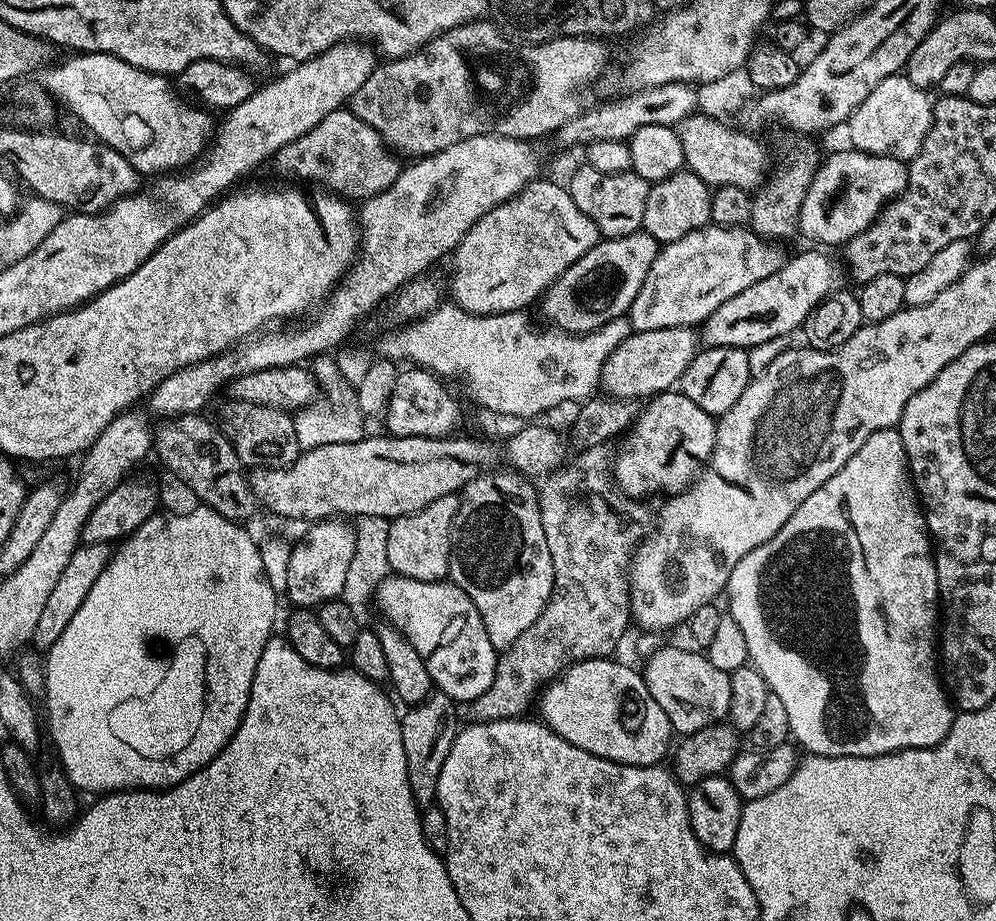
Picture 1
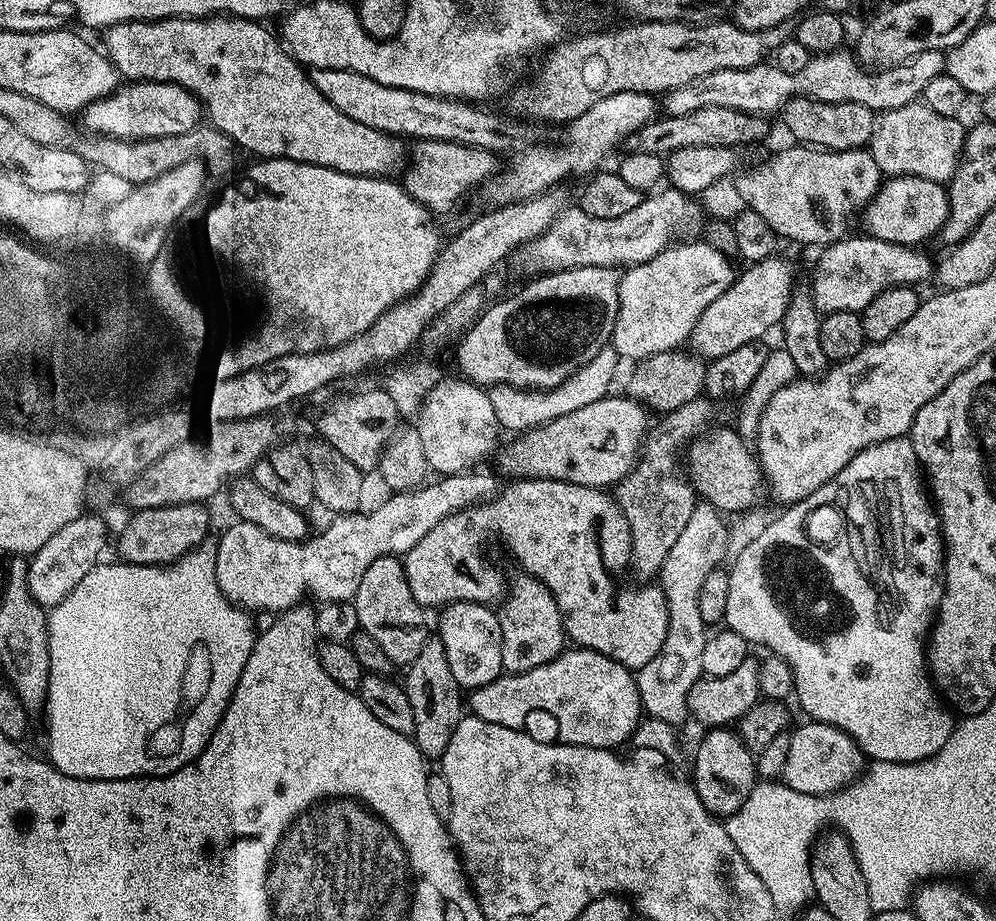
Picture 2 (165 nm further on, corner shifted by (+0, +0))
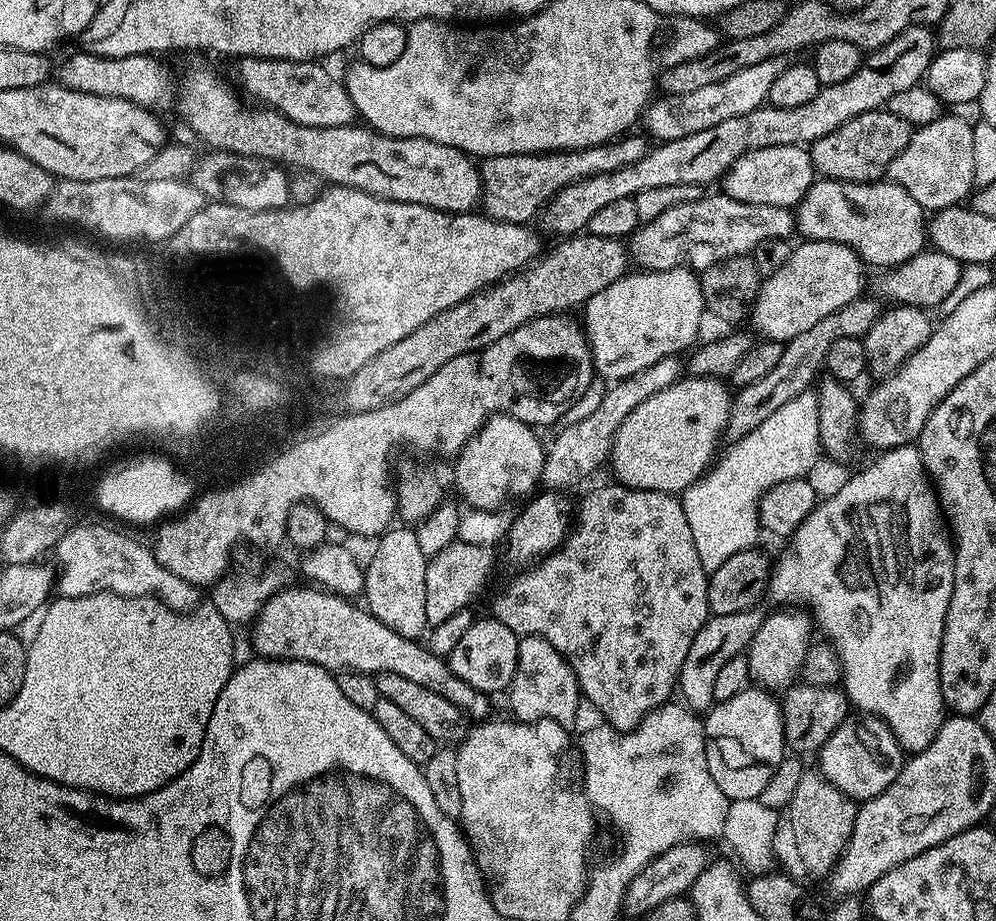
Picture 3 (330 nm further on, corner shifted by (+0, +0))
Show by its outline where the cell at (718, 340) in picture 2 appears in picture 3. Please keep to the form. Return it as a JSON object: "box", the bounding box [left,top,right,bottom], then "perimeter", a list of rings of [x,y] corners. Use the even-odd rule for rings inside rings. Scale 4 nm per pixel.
{"box":[750,240,866,342],"perimeter":[[[804,240],[790,254],[790,262],[774,274],[763,277],[760,293],[750,309],[751,327],[763,339],[787,342],[811,330],[821,318],[842,310],[850,302],[861,299],[866,265],[860,256],[838,242]]]}

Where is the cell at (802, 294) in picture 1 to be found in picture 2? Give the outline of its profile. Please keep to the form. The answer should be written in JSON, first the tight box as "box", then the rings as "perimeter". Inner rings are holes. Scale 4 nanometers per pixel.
{"box":[810,234,934,314],"perimeter":[[[867,234],[849,235],[847,238],[827,245],[823,249],[824,252],[816,260],[816,269],[812,272],[812,284],[810,283],[810,291],[812,294],[812,301],[816,303],[816,310],[821,314],[830,312],[863,312],[866,306],[870,306],[870,302],[874,302],[874,298],[878,298],[878,294],[882,294],[888,288],[907,288],[909,286],[920,286],[923,280],[931,281],[934,276],[934,260],[933,257],[928,257],[926,253],[920,252],[924,250],[917,250],[915,247],[906,244],[891,244],[885,240],[879,240],[876,236],[869,236]]]}

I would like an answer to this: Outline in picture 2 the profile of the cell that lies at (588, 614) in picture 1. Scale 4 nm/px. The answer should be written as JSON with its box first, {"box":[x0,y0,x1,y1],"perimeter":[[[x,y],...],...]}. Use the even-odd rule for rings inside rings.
{"box":[614,398,713,578],"perimeter":[[[701,398],[667,413],[661,419],[664,421],[649,431],[636,467],[615,485],[614,499],[626,514],[626,522],[632,531],[634,572],[636,568],[637,574],[644,576],[640,578],[652,578],[659,573],[674,542],[681,537],[682,530],[694,513],[698,497],[691,479],[682,471],[682,457],[692,441],[713,423],[712,407],[711,399]]]}

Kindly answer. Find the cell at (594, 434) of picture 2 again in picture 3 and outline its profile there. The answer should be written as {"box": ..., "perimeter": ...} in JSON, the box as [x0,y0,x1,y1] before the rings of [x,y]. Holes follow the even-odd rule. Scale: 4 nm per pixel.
{"box":[610,374,733,494],"perimeter":[[[691,374],[666,386],[666,390],[658,390],[658,394],[650,394],[646,402],[634,406],[634,410],[626,414],[626,422],[622,422],[615,438],[612,439],[610,468],[612,464],[612,472],[616,475],[613,477],[625,488],[681,494],[708,472],[710,465],[717,459],[716,447],[720,444],[720,436],[722,440],[728,427],[732,398],[733,393],[723,379]]]}

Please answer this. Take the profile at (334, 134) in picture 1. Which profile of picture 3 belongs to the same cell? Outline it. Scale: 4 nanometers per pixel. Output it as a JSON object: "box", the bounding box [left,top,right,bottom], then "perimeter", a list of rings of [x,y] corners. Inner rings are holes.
{"box":[478,134,650,224],"perimeter":[[[633,134],[625,135],[623,138],[617,138],[609,140],[606,144],[599,144],[593,148],[578,148],[570,152],[523,152],[522,154],[506,154],[505,156],[489,156],[479,161],[478,167],[480,169],[480,204],[483,211],[487,215],[491,216],[494,220],[501,220],[502,222],[510,222],[511,224],[528,224],[535,221],[540,215],[540,209],[545,208],[553,198],[566,186],[570,186],[574,182],[579,180],[585,180],[591,176],[597,176],[598,174],[610,174],[614,170],[622,170],[622,166],[630,166],[632,162],[638,162],[640,158],[648,153],[650,147],[650,140],[647,135],[641,134],[641,136],[632,136]]]}

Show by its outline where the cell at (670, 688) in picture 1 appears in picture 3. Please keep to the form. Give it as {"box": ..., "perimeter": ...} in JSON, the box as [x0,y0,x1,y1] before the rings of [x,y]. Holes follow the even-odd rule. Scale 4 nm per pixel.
{"box":[746,610,814,694],"perimeter":[[[772,610],[760,621],[760,629],[752,635],[746,649],[751,683],[767,688],[773,694],[783,694],[800,680],[802,661],[806,659],[806,650],[814,643],[814,620],[804,610]]]}

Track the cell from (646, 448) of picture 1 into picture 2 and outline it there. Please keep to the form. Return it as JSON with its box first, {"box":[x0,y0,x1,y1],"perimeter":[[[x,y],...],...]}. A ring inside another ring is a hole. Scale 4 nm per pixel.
{"box":[686,427,765,513],"perimeter":[[[735,427],[715,428],[711,429],[712,436],[697,436],[687,449],[686,468],[692,486],[701,501],[711,504],[721,513],[744,512],[759,502],[760,495],[765,495],[764,471],[760,469],[759,459],[754,458],[753,449],[739,436]]]}

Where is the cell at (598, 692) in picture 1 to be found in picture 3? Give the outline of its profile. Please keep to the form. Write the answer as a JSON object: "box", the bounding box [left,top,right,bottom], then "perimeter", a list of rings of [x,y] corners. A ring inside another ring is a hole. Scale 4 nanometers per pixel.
{"box":[250,586,493,722],"perimeter":[[[316,586],[304,587],[308,588],[281,587],[261,606],[250,628],[257,657],[310,662],[333,674],[343,671],[402,674],[402,678],[410,678],[417,686],[426,686],[426,690],[442,694],[446,702],[454,702],[469,721],[483,722],[493,715],[489,693],[474,690],[470,682],[462,682],[447,659],[434,654],[419,639],[394,634],[390,626],[382,626],[371,612],[363,607],[355,608],[351,599]]]}

